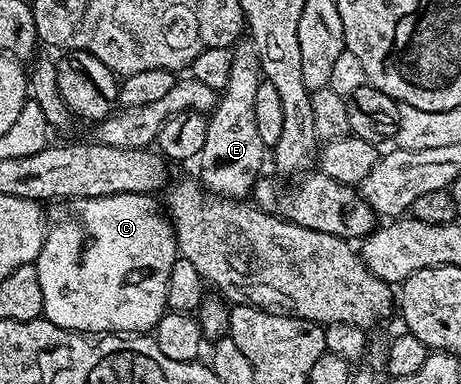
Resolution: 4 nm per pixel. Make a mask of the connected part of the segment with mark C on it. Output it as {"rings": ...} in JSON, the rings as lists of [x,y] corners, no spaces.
{"rings":[[[103,195],[89,199],[65,199],[46,215],[47,227],[40,256],[36,258],[42,284],[43,318],[67,331],[81,333],[148,333],[166,314],[166,285],[178,257],[172,220],[152,195]]]}

